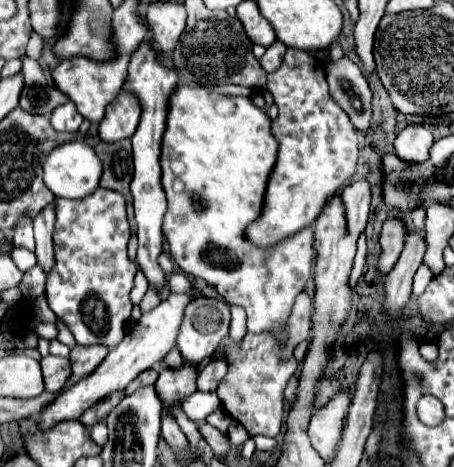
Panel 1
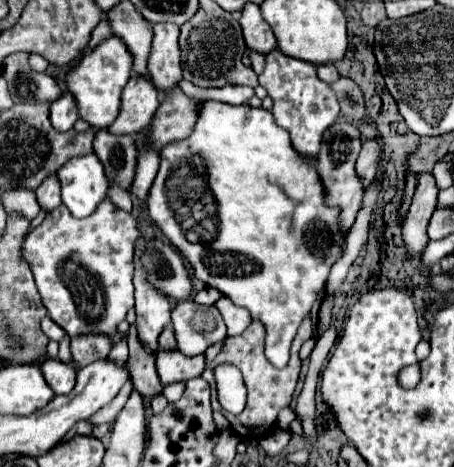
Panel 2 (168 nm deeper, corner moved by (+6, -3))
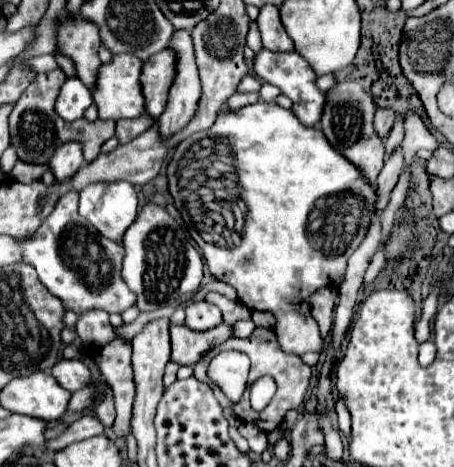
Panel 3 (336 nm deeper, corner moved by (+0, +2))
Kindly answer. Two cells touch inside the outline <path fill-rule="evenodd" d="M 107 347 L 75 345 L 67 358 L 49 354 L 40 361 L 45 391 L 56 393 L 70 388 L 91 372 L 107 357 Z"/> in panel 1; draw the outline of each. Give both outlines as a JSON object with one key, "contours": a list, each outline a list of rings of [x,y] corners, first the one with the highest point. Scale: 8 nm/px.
{"contours":[[[[75,345],[68,356],[72,370],[71,377],[62,391],[70,388],[83,377],[90,376],[91,372],[95,371],[103,359],[107,357],[108,352],[107,347],[79,347]]],[[[49,354],[42,358],[40,367],[45,391],[56,393],[65,388],[72,373],[69,357]]]]}

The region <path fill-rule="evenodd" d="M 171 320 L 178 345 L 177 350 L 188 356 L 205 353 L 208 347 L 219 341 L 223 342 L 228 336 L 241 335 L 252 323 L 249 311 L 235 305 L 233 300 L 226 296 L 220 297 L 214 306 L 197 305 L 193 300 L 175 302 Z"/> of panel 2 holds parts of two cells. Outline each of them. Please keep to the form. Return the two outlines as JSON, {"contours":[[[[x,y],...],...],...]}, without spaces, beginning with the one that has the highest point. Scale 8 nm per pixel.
{"contours":[[[[220,297],[214,307],[217,307],[219,313],[221,313],[228,336],[241,335],[252,323],[249,311],[235,305],[229,297]]],[[[193,300],[175,302],[171,311],[171,320],[178,345],[177,350],[188,356],[205,353],[208,347],[219,341],[223,342],[228,337],[221,313],[214,306],[197,305]]]]}

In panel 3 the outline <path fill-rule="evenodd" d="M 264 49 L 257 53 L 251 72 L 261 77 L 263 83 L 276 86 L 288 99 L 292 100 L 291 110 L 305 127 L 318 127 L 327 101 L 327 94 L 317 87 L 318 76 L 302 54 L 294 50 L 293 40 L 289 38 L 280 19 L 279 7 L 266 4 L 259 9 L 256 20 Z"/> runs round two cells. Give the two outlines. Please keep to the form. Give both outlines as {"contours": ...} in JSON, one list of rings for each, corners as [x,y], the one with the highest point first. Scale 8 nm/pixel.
{"contours":[[[[272,4],[262,6],[256,23],[264,49],[279,52],[290,52],[294,49],[293,40],[283,28],[278,6]]],[[[261,49],[255,56],[251,72],[256,77],[261,77],[263,83],[279,88],[281,94],[292,100],[291,110],[301,124],[304,124],[305,127],[318,127],[320,118],[323,116],[327,94],[317,87],[318,76],[302,54],[298,54],[294,49],[290,52]]]]}

